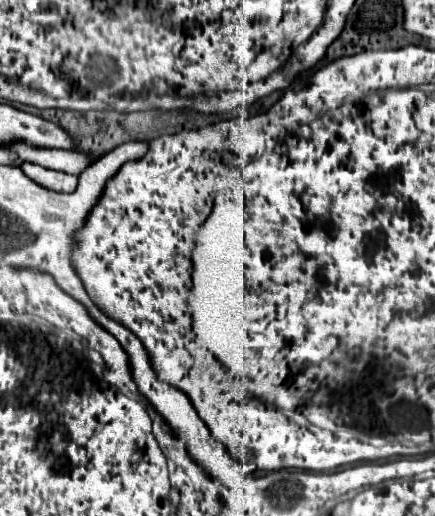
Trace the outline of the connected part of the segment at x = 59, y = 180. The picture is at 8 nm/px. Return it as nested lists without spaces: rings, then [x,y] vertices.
[[[30,162],[22,164],[20,168],[30,180],[34,180],[36,184],[40,184],[46,190],[52,190],[52,192],[74,192],[76,190],[78,176],[72,176],[72,174],[66,174],[66,172],[48,170],[48,168],[30,164]]]

